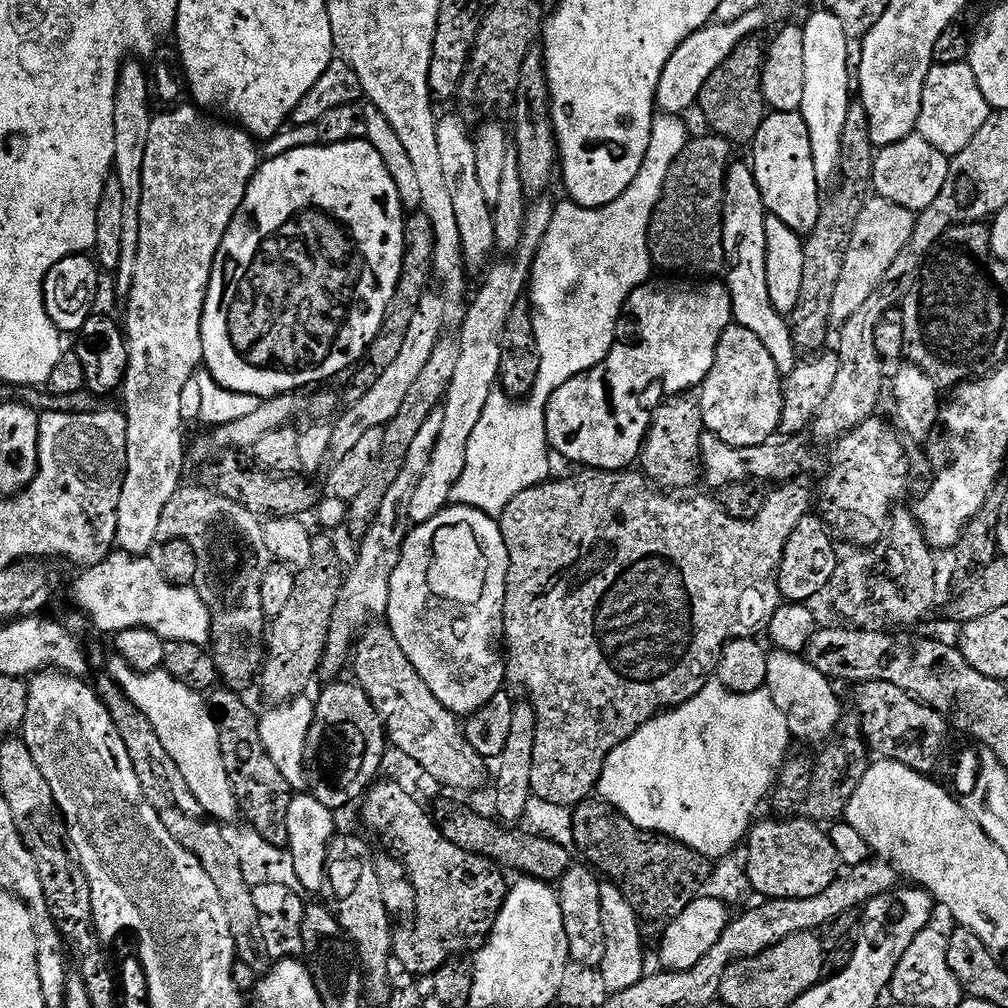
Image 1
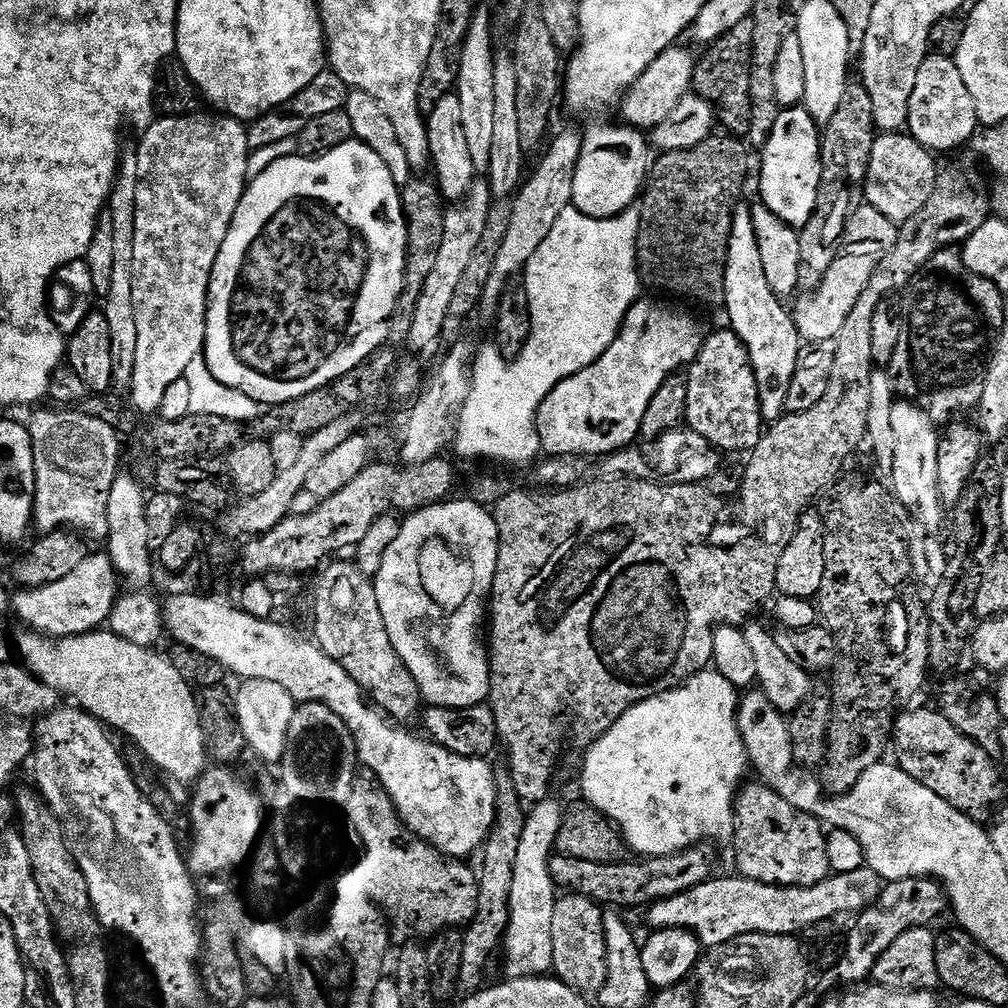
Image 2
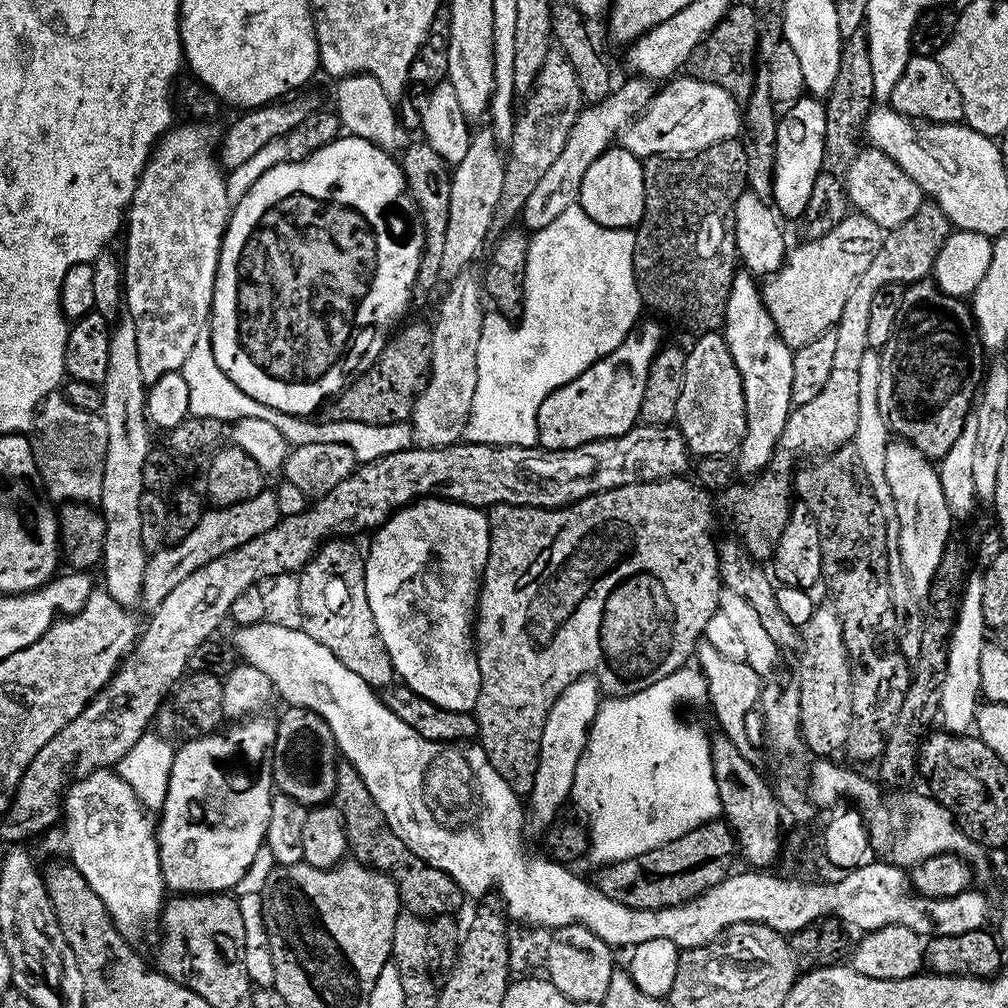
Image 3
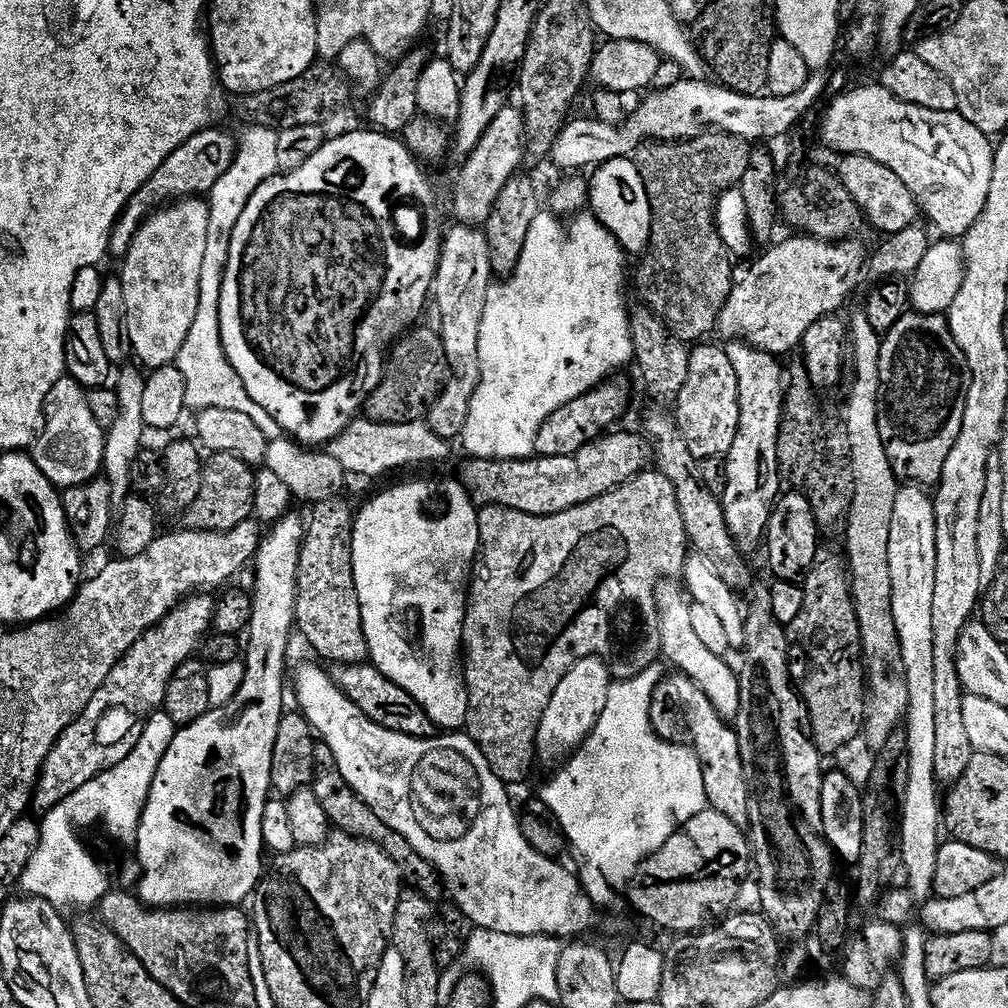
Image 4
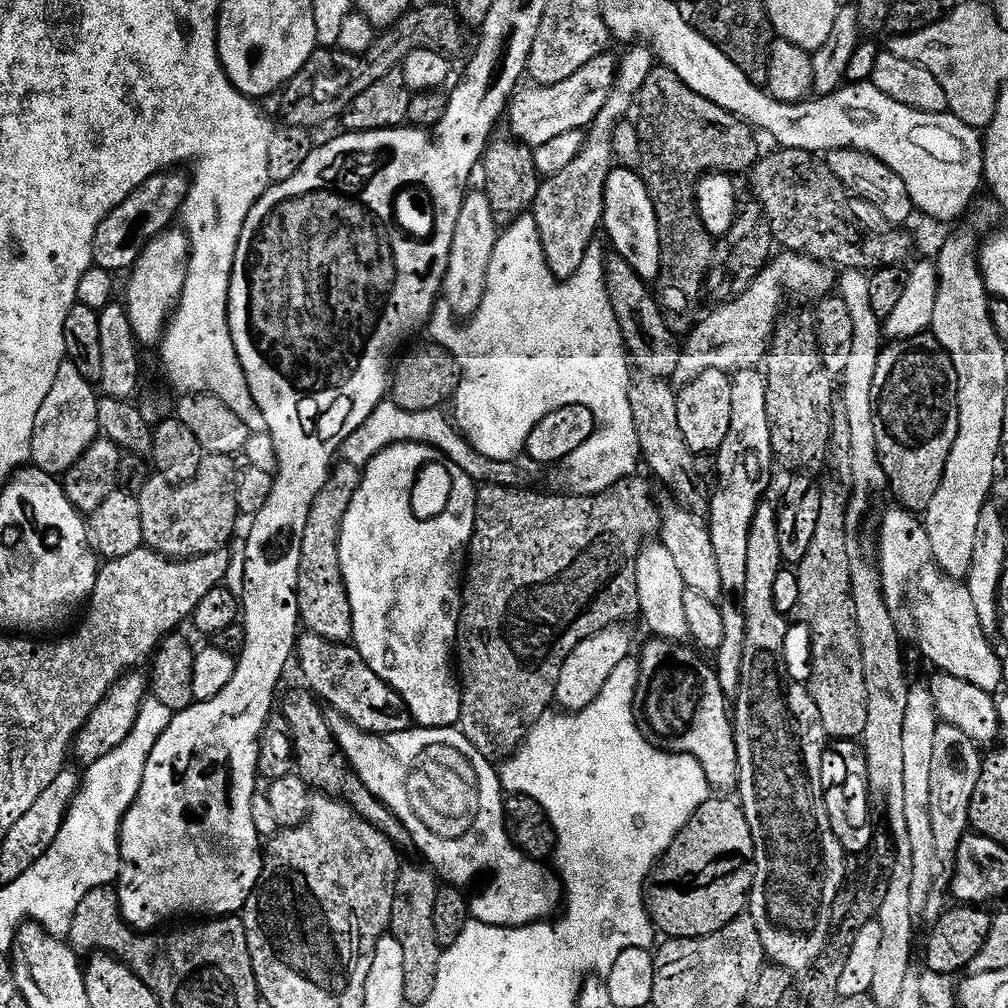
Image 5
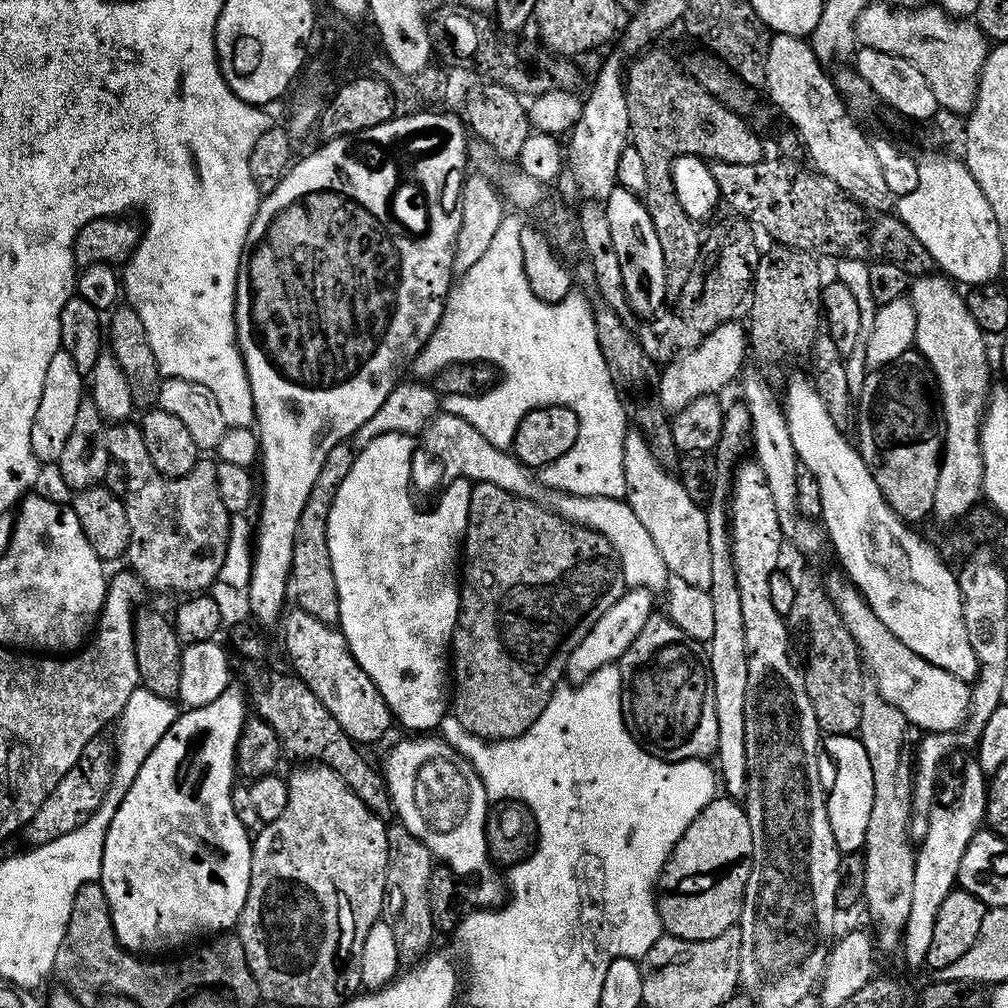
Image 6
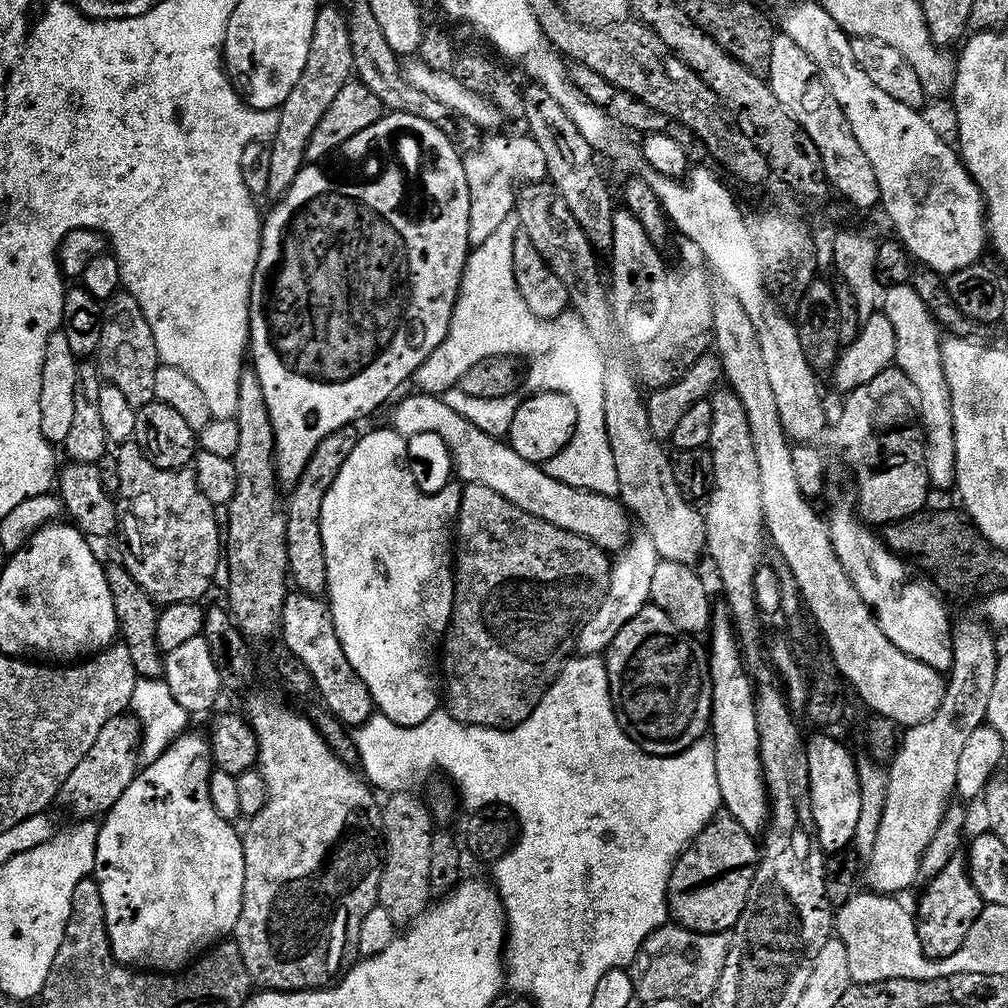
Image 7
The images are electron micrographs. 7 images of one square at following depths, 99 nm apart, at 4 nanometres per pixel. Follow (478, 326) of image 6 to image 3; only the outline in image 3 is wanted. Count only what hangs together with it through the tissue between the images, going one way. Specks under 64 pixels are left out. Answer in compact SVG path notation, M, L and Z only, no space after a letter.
M579 206L566 210L546 230L535 233L528 245L524 310L516 329L503 314L485 315L482 343L478 346L478 394L468 423L467 443L493 444L499 448L536 448L538 410L562 386L574 382L602 358L614 354L641 323L644 299L636 285L636 234L626 228L598 226Z

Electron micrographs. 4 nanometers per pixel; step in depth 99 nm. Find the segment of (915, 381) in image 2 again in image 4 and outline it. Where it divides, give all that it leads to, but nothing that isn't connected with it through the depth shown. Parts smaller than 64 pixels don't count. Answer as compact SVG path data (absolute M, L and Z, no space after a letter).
M908 310L883 337L880 360L880 393L877 396L877 422L886 454L901 481L909 485L939 485L942 470L958 434L968 397L968 359L958 346L948 325L947 315Z

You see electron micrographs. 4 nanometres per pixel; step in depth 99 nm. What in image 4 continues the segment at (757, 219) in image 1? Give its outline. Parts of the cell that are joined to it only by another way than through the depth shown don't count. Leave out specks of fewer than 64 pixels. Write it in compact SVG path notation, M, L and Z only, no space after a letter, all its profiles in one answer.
M732 342L726 351L730 362L734 362L734 374L738 374L738 398L740 399L740 417L738 434L734 434L734 446L730 446L726 457L726 486L722 493L722 503L726 514L726 526L735 538L740 551L751 554L756 547L761 547L766 536L768 519L772 517L772 507L781 495L780 479L782 473L778 462L778 434L784 417L784 390L786 376L780 372L781 361L770 352L763 352L747 342Z

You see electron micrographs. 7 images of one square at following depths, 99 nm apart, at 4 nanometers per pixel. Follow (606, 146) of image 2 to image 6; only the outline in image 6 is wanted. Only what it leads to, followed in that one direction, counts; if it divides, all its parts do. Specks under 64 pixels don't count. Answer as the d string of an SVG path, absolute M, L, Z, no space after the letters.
M617 186L606 202L610 231L614 233L614 247L618 250L618 262L622 266L622 279L626 281L626 298L633 313L640 316L656 316L670 299L666 278L666 258L662 258L662 242L658 242L658 230L647 212L645 201L639 195Z

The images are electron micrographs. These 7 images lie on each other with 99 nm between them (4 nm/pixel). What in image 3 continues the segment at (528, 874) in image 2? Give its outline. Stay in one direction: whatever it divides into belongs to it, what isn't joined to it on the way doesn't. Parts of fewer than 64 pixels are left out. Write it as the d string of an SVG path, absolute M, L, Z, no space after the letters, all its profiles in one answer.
M583 676L574 686L562 694L546 720L542 742L540 743L540 765L534 782L534 790L530 797L530 816L540 824L552 826L557 823L560 811L572 800L574 778L578 774L578 766L588 748L588 739L596 724L596 716L602 707L602 689L600 681Z

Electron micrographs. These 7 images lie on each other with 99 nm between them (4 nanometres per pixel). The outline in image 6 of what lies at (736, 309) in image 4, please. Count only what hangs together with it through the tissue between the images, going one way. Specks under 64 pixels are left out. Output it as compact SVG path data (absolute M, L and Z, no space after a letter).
M740 322L724 324L702 346L692 352L683 353L667 369L663 369L658 389L660 405L664 407L669 417L676 416L690 402L698 402L703 396L714 396L723 393L723 388L728 388L732 383L737 383L738 377L745 371L744 359L750 356L750 336Z

